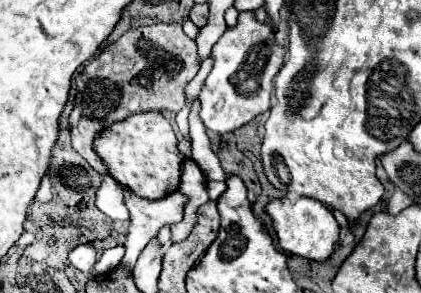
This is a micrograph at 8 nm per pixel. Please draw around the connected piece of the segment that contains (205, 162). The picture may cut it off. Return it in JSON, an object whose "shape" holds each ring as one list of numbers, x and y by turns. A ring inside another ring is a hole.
{"shape":[[194,102,190,112,190,136,192,136,192,160,200,166,208,180,224,180,224,170,218,156,212,152,206,128,198,118,198,102]]}

